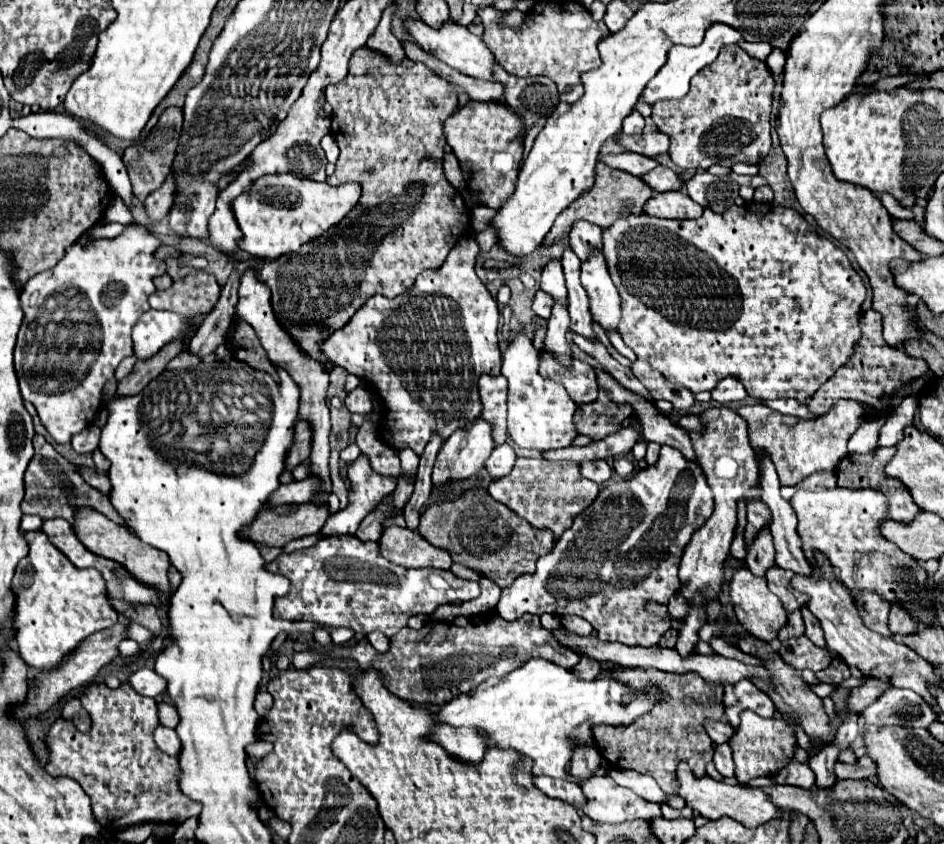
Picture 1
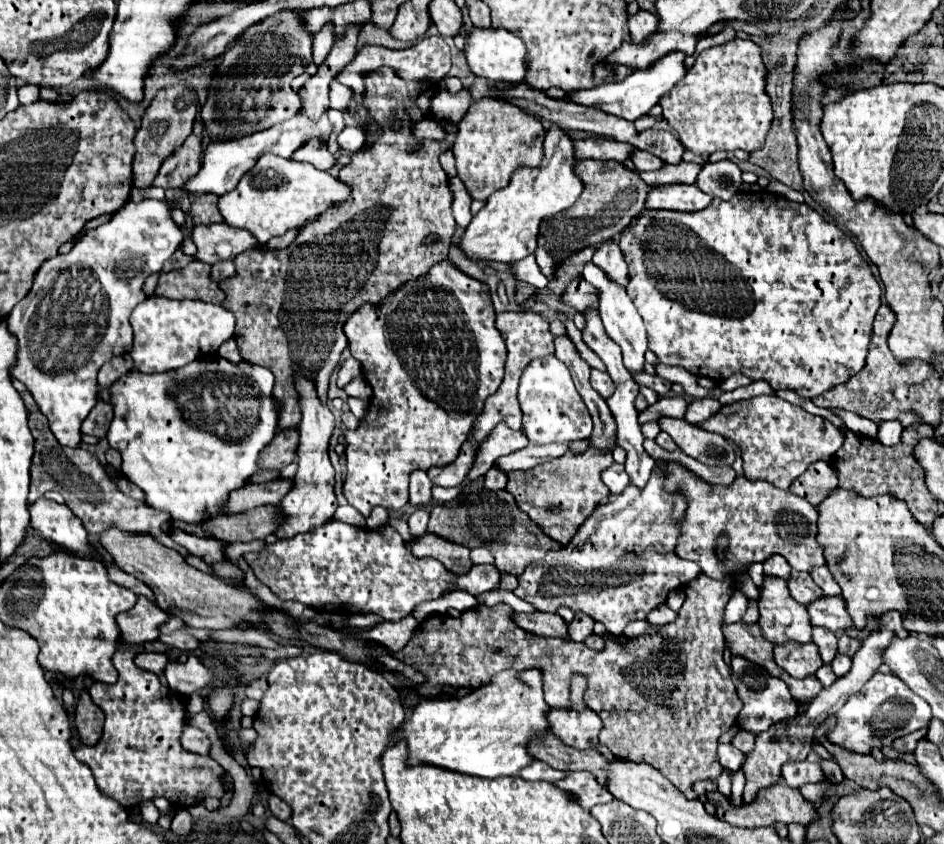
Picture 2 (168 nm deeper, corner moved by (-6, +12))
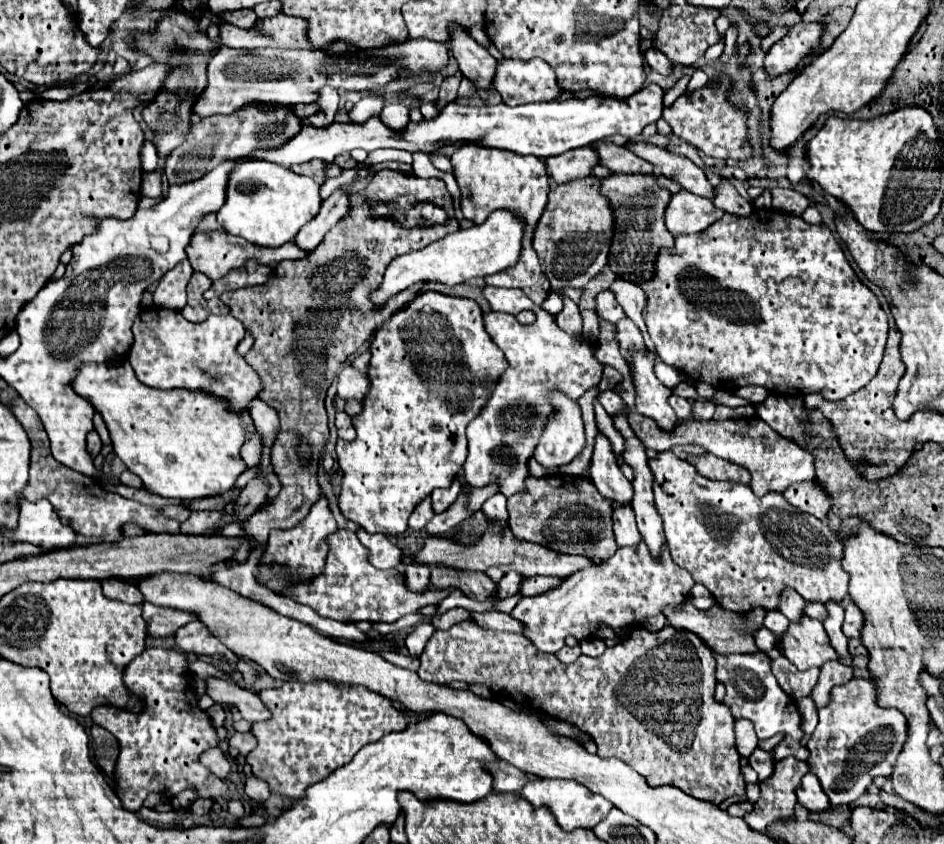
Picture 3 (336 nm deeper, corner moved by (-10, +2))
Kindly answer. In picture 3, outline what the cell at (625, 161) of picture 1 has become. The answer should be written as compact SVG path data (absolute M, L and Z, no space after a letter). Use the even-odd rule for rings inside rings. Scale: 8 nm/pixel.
M583 146L583 148L563 152L559 156L551 156L545 162L547 162L549 176L557 184L563 184L575 178L585 178L593 172L595 166L601 164L599 154L593 150L593 146Z

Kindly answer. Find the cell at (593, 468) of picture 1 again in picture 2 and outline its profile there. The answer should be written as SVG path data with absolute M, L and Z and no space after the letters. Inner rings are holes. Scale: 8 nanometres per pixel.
M613 464L603 472L603 482L609 488L609 494L617 496L629 486L629 474L625 472L623 464Z

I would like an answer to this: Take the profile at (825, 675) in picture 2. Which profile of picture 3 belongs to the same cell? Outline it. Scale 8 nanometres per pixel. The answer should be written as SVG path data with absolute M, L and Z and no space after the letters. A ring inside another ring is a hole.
M853 678L839 688L831 688L831 700L819 708L819 724L811 734L809 748L809 766L811 772L819 778L825 794L829 796L831 806L853 804L871 784L875 776L889 776L891 768L907 740L907 718L897 708L879 708L877 688L871 680Z

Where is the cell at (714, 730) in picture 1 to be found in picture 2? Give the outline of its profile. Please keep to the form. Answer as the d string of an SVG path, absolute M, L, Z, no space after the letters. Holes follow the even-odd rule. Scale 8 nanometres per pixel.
M739 730L739 734L733 738L733 746L737 746L743 754L749 754L755 746L755 734L747 730Z

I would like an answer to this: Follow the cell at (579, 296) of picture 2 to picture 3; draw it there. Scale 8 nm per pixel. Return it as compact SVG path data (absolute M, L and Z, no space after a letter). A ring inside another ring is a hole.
M603 290L603 292L599 292L599 294L595 296L595 310L597 310L597 314L599 314L603 320L613 322L613 324L619 322L619 320L625 316L625 312L623 312L623 308L617 304L613 292L607 292L607 290Z

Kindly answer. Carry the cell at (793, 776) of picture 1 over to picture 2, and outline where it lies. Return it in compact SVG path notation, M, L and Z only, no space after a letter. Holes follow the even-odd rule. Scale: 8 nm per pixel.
M803 760L803 762L789 762L787 766L783 766L783 778L787 786L801 788L805 784L823 782L825 774L815 760Z

